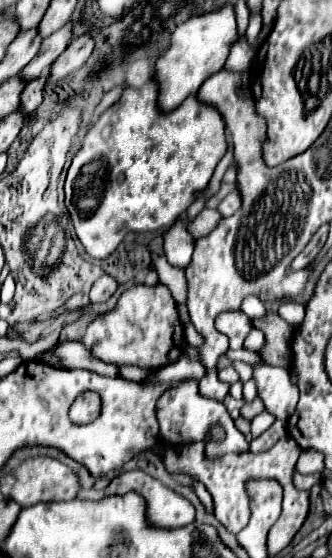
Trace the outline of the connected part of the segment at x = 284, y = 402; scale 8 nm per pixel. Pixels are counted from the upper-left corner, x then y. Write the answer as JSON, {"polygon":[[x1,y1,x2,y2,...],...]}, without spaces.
{"polygon":[[261,364,255,368,255,380,259,384,259,398,265,402,265,410,285,422,295,412,299,400,299,388,291,382,289,372]]}

